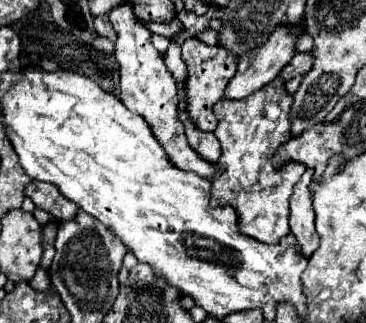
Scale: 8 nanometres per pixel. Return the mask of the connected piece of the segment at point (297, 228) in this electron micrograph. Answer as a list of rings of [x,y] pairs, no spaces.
[[[305,170],[301,180],[295,184],[295,192],[291,196],[291,214],[289,214],[291,232],[297,238],[299,252],[305,258],[309,258],[319,246],[313,210],[311,210],[311,190],[309,190],[311,180],[313,180],[313,170]]]

